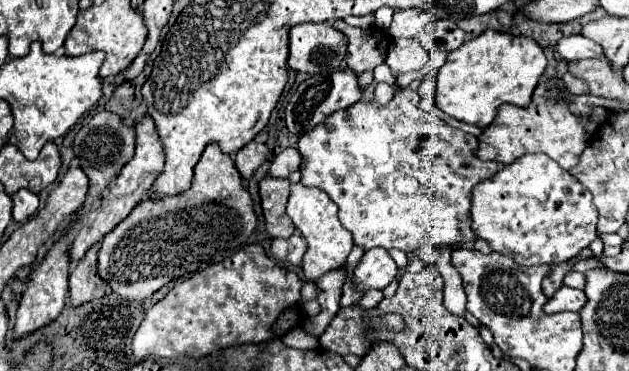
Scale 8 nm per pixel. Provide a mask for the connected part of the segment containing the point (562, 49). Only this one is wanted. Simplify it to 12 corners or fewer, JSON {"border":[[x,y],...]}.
{"border":[[583,35],[563,37],[555,49],[567,61],[603,57],[603,47]]}

